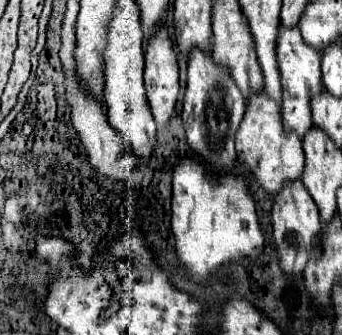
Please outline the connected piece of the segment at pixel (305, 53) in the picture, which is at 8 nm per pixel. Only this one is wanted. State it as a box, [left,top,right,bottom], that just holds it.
[277,26,323,136]

